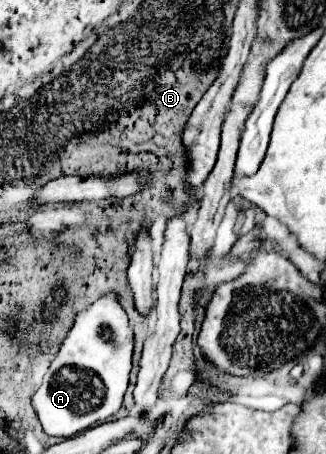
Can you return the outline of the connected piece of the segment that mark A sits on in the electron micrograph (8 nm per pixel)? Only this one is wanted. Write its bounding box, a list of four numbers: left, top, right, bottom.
[33,292,133,438]

